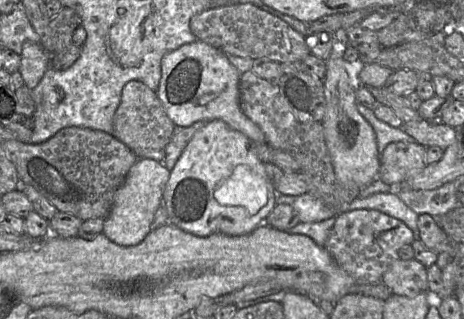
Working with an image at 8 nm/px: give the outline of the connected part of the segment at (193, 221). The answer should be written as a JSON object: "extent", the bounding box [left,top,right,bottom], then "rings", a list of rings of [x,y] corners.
{"extent":[163,120,275,237],"rings":[[[212,120],[199,129],[183,150],[163,191],[163,201],[169,223],[199,237],[222,233],[239,236],[254,231],[267,221],[275,203],[275,187],[269,179],[264,163],[252,149],[252,141],[242,132],[222,120]]]}

